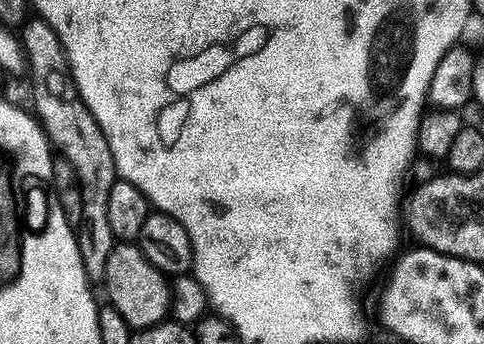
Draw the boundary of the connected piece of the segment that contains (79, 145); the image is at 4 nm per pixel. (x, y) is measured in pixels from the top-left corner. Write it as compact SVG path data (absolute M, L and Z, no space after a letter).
M37 17L27 18L20 28L20 40L21 47L25 52L25 66L28 68L30 83L34 86L33 114L42 124L42 130L46 132L46 137L56 148L57 154L66 159L74 171L77 190L82 190L81 222L76 227L80 261L84 265L87 279L91 284L98 285L102 283L104 277L104 265L108 265L108 253L112 253L116 242L112 233L112 225L108 225L108 209L106 208L108 193L116 178L112 149L108 149L108 141L104 137L100 125L96 125L96 117L92 117L88 105L84 105L84 101L80 97L78 86L75 85L74 79L70 75L70 62L66 60L66 51L60 45L60 37L56 37L52 25L48 25Z

